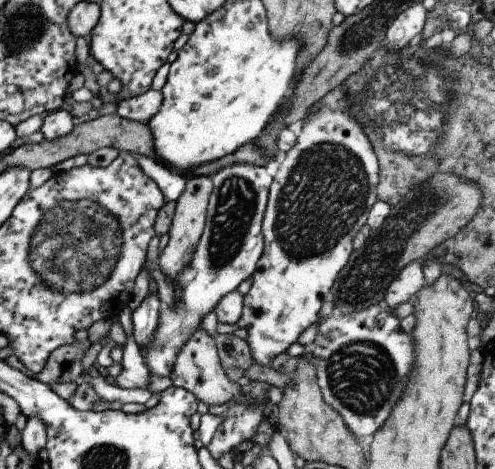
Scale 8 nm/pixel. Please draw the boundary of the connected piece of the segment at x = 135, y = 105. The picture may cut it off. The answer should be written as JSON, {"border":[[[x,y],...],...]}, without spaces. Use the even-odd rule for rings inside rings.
{"border":[[[152,90],[146,93],[122,98],[117,102],[117,114],[120,117],[147,124],[159,110],[163,95],[161,91]]]}

